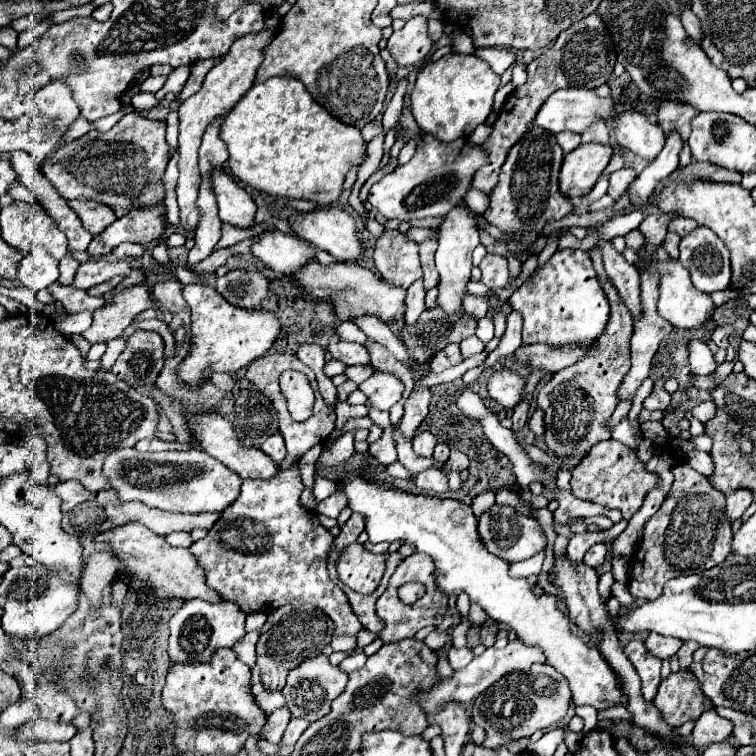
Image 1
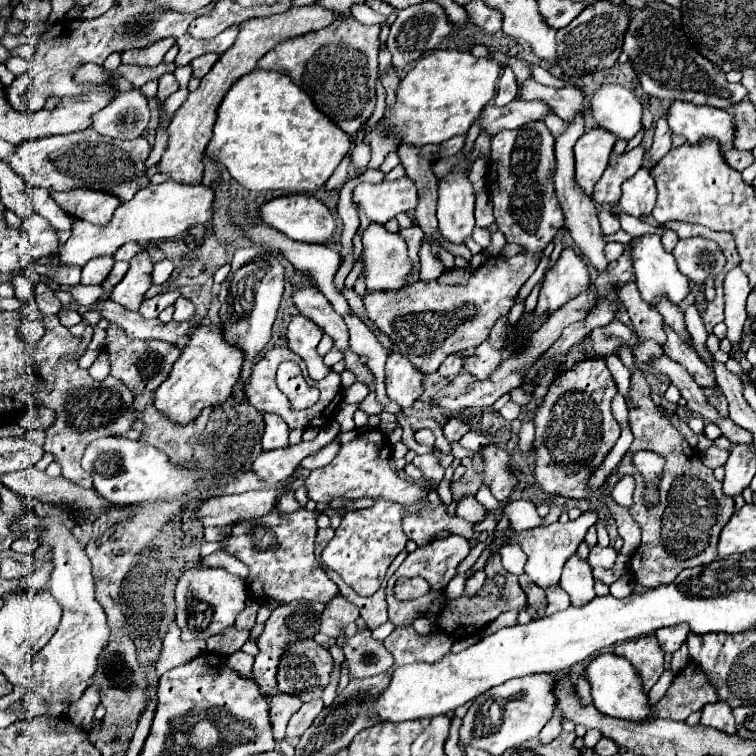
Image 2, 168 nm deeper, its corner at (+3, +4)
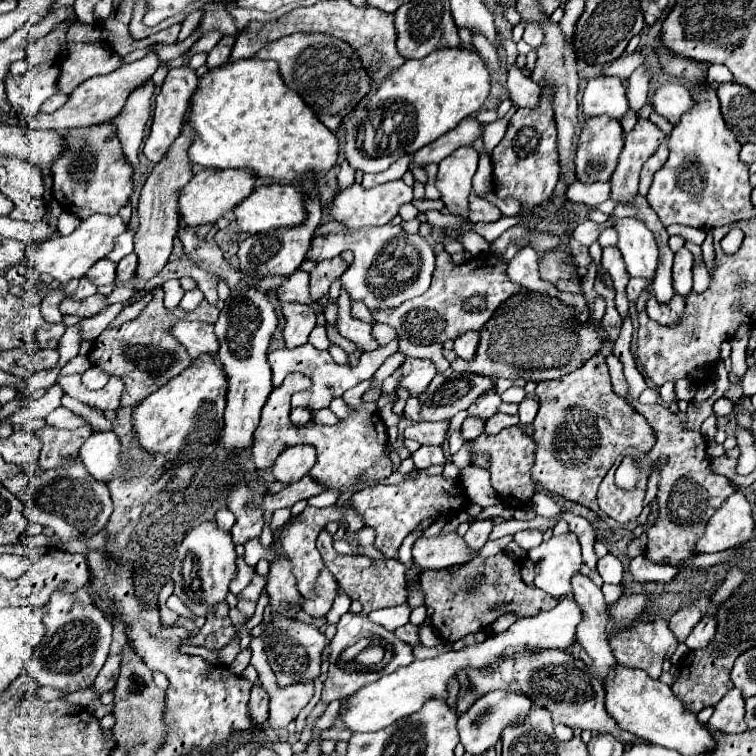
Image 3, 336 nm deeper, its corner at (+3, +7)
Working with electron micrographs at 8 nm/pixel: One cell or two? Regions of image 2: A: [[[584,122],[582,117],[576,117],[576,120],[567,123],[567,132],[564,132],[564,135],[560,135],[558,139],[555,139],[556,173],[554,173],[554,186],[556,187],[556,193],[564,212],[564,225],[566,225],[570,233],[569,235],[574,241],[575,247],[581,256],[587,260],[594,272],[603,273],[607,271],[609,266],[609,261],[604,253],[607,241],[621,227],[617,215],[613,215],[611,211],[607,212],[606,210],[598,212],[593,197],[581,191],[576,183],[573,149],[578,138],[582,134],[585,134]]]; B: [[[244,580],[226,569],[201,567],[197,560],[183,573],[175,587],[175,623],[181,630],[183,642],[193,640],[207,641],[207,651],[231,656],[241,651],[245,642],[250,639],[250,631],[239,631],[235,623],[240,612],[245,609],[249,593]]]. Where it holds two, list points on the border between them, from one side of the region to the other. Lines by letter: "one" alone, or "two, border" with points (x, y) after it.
A: two, border (599, 212), (597, 217), (601, 232), (608, 238)
B: two, border (234, 625), (230, 625), (221, 632), (212, 635), (207, 641)

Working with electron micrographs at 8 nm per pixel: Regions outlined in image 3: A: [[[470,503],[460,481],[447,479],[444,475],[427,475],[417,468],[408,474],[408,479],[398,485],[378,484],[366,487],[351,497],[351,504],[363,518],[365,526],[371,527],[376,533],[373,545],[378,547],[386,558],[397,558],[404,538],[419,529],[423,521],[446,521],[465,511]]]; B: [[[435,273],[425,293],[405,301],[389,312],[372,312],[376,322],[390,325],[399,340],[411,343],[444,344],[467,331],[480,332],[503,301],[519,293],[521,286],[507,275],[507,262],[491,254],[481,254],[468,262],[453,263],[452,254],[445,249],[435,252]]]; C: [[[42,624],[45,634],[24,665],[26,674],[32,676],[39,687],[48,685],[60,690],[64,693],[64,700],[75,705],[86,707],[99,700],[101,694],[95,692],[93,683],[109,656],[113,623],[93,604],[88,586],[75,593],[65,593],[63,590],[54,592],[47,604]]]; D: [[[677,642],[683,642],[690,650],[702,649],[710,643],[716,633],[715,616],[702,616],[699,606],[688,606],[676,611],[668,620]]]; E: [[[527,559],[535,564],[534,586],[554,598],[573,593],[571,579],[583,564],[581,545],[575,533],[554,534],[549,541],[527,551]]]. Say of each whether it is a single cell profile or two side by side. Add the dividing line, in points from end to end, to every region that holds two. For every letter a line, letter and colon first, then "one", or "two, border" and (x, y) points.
A: one
B: one
C: two, border (92, 685), (89, 684), (64, 694)
D: two, border (703, 616), (691, 629), (682, 641)
E: one

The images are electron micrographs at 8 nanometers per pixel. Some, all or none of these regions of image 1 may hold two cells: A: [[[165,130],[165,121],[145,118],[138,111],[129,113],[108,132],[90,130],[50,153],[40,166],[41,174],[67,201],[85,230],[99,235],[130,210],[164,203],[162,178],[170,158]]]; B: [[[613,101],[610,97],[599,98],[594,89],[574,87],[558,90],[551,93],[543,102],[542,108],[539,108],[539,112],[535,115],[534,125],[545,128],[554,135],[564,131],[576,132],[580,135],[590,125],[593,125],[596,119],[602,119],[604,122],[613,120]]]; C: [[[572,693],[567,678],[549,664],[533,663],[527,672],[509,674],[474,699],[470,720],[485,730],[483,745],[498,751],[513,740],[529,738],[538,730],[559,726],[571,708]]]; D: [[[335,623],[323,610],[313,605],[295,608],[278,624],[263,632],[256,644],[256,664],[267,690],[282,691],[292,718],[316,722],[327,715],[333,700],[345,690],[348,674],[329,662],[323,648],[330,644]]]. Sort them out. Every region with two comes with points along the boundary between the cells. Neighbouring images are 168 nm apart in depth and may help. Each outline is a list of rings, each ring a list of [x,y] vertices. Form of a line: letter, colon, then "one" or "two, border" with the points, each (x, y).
A: two, border (67, 201), (76, 198), (102, 202), (109, 206), (117, 217)
B: one
C: one
D: two, border (322, 653), (308, 657), (293, 667), (286, 675), (282, 690)

